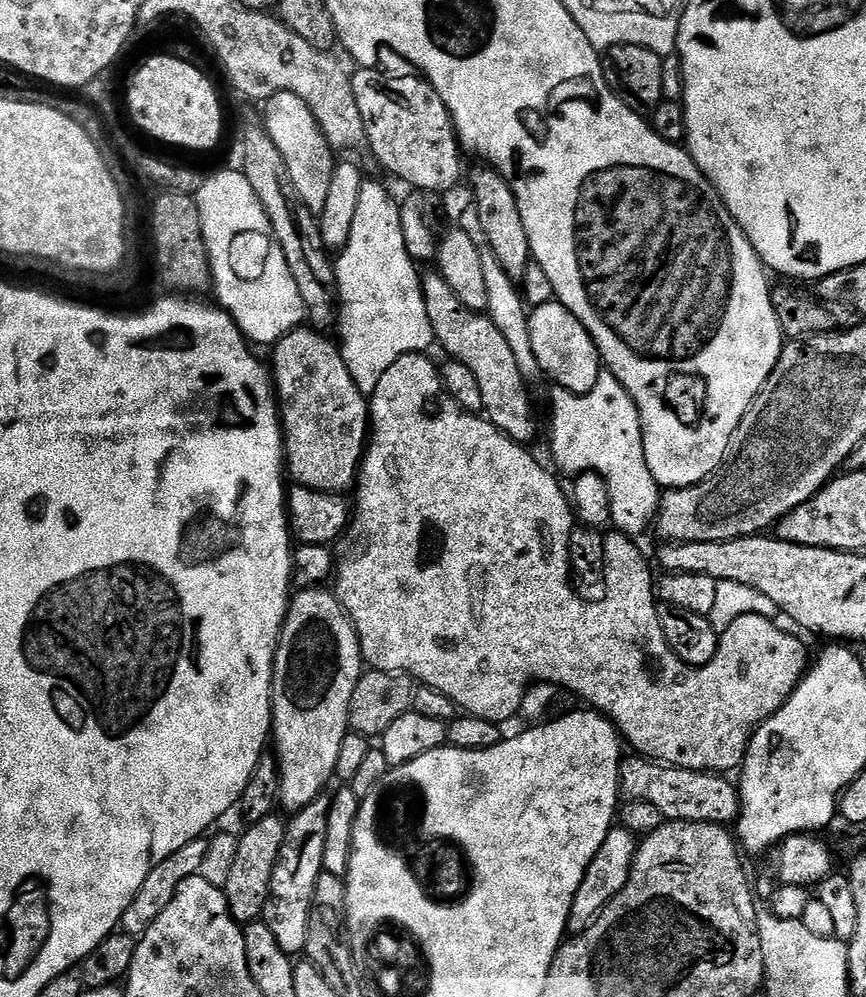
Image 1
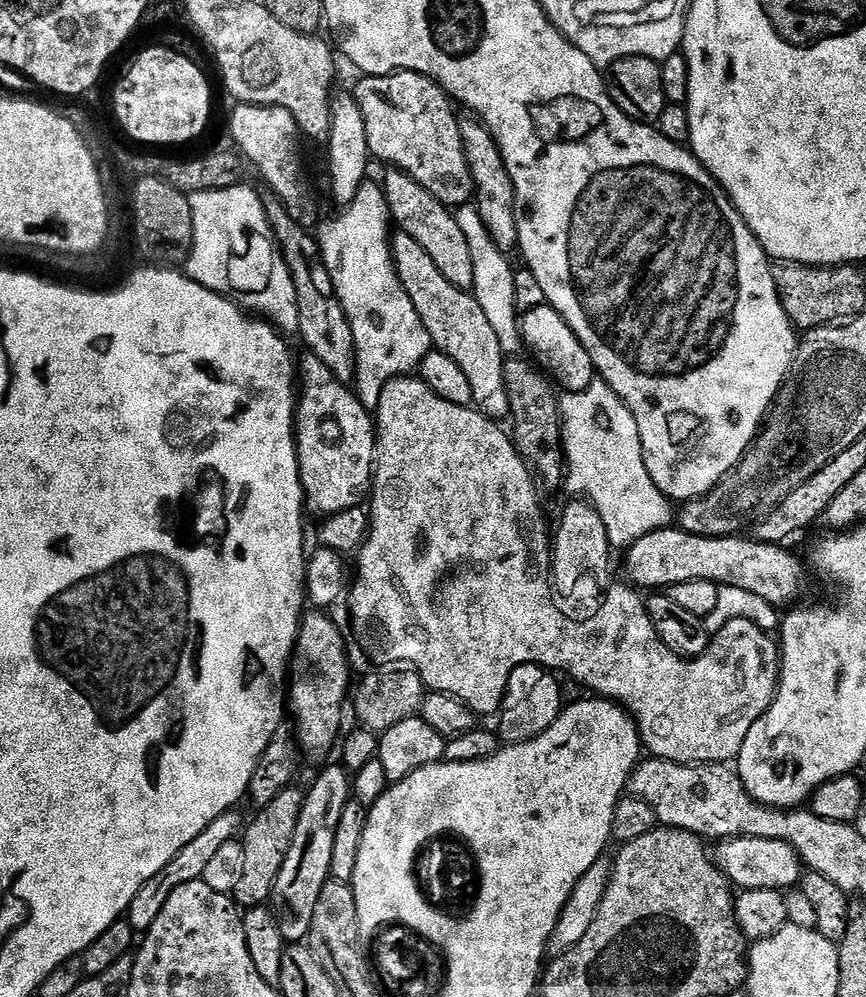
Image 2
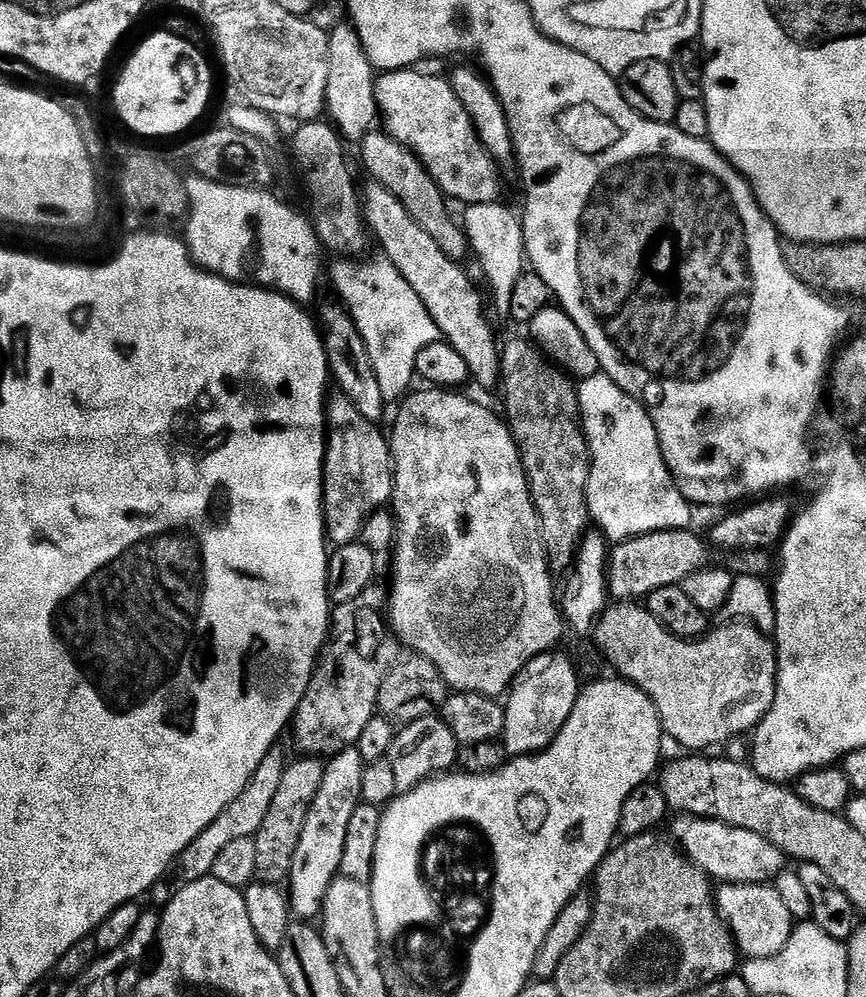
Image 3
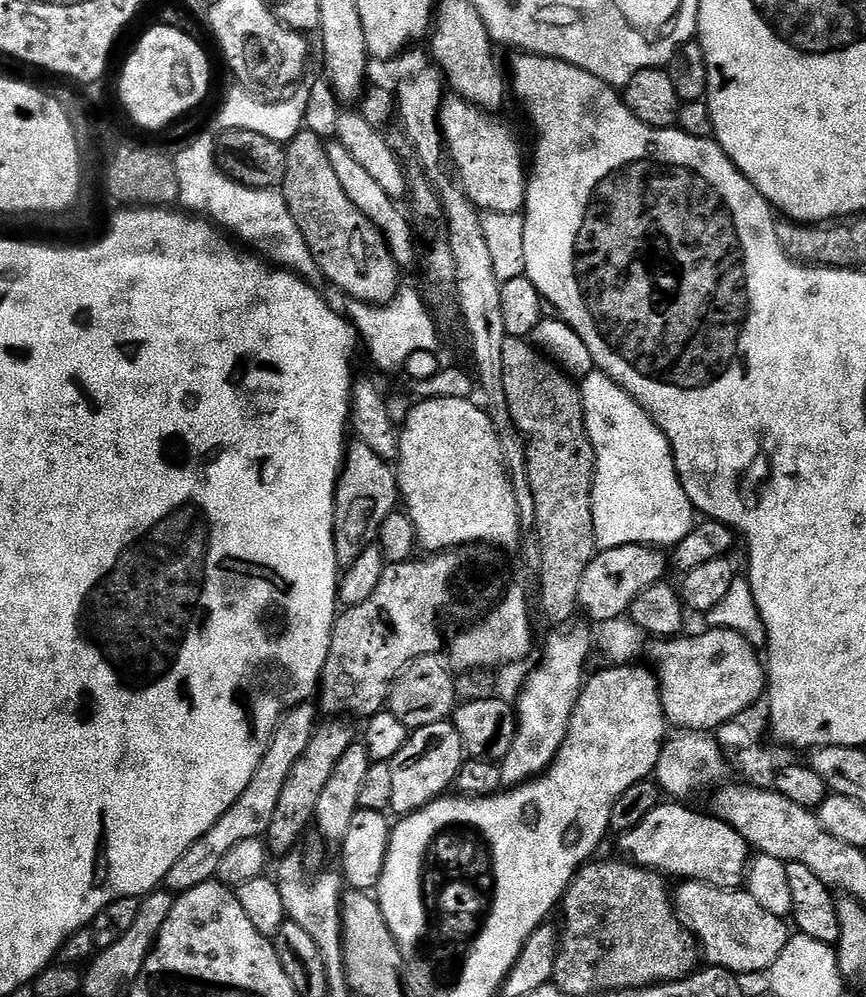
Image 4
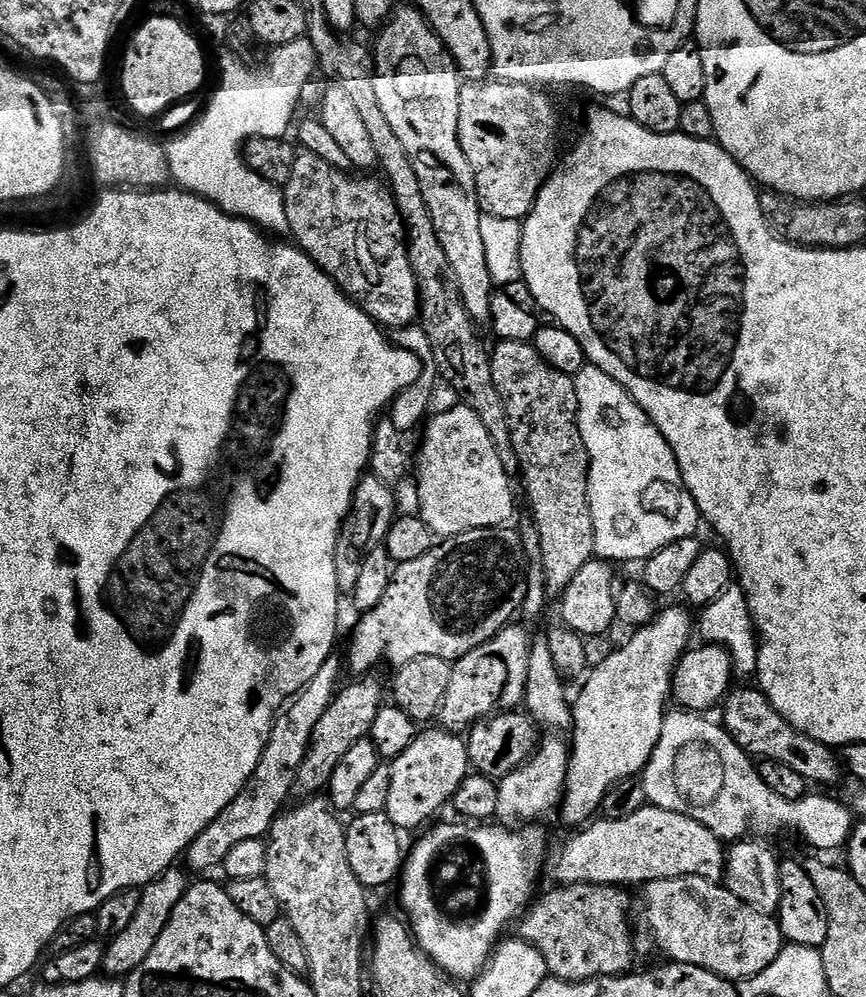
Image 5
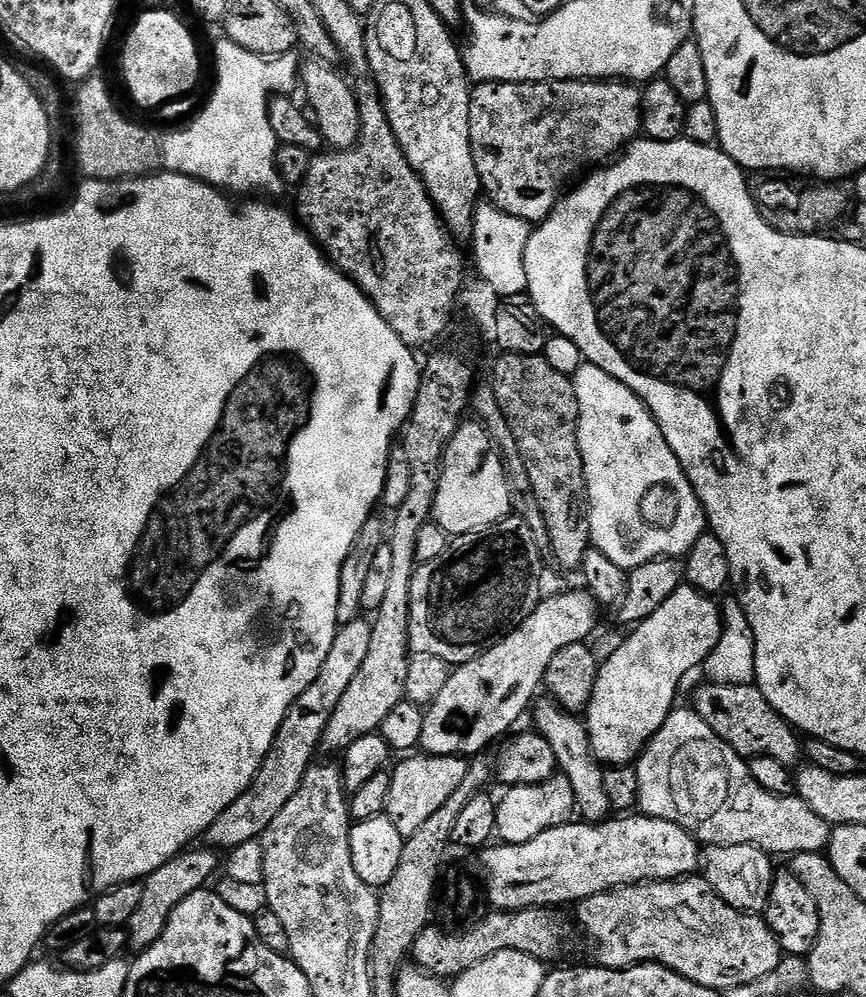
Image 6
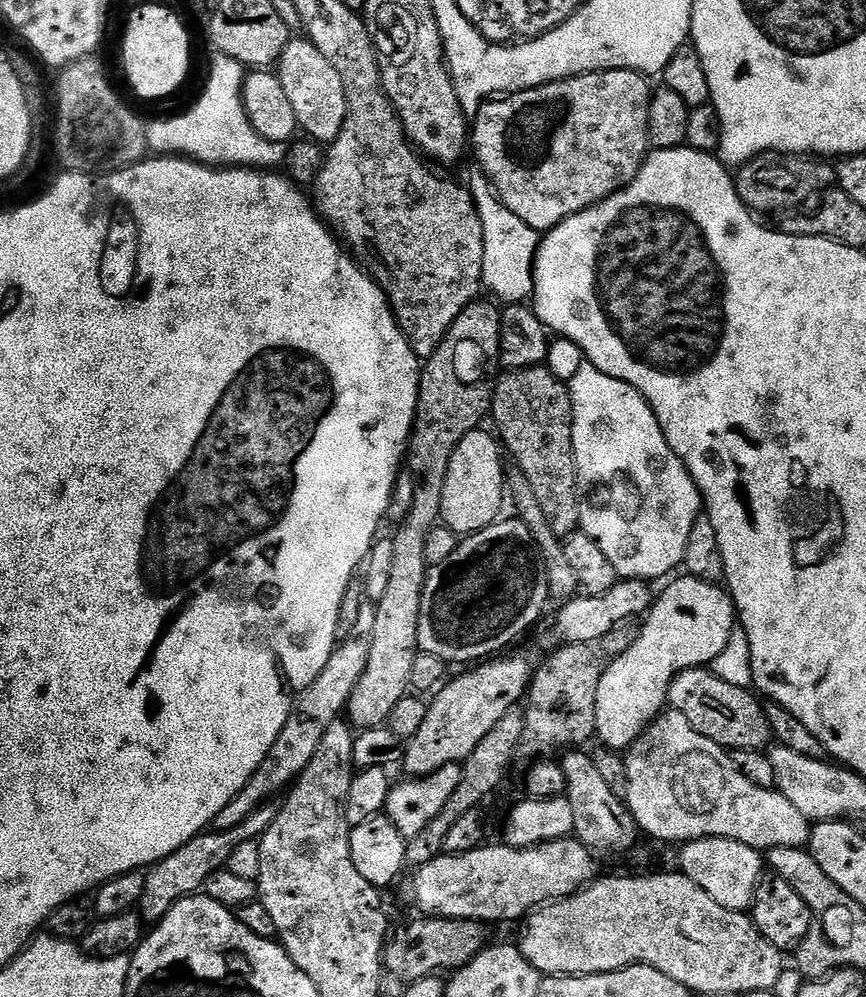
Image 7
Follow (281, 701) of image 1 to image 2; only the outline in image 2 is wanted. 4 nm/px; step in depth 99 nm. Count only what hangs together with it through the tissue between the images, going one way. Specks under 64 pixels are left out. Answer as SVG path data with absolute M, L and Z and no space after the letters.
M320 610L305 615L296 651L290 665L290 712L296 715L294 727L301 745L312 752L324 752L341 735L340 723L344 720L344 699L349 699L348 683L352 668L348 665L348 644L334 621Z

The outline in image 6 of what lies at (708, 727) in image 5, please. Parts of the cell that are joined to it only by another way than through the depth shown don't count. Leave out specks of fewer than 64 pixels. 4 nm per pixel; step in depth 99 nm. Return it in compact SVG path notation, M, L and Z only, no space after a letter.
M677 706L662 722L658 734L648 741L634 767L638 774L639 811L645 816L662 818L666 822L674 822L682 826L690 835L695 836L704 846L734 846L735 844L752 844L773 857L791 858L799 852L824 852L828 847L828 839L832 836L832 828L806 802L793 794L779 796L770 794L770 790L762 790L748 769L748 760L739 756L732 747L691 707Z

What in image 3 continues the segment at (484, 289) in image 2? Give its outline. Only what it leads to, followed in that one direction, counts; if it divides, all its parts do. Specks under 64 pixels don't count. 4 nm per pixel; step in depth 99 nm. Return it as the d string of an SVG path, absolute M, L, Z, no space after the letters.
M504 202L494 204L469 204L463 209L462 227L468 236L471 251L476 252L480 259L480 268L484 271L484 276L488 279L488 288L492 291L492 300L496 303L496 308L501 314L507 314L510 310L510 294L514 294L514 286L518 283L518 278L526 270L526 253L524 251L524 222L512 208L507 208Z

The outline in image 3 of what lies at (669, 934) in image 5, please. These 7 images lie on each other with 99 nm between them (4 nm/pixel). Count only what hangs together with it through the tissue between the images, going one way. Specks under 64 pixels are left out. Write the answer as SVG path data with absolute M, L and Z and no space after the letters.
M771 883L766 884L720 884L715 889L716 908L727 924L729 932L741 957L757 960L778 954L790 938L794 921L790 910Z

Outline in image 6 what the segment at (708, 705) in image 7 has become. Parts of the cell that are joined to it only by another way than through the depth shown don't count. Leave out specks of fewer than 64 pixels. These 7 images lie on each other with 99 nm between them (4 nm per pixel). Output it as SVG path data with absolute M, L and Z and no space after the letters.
M704 682L704 685L693 694L690 704L706 722L706 726L710 726L710 730L714 730L714 734L718 734L718 738L722 738L722 742L729 744L739 756L778 758L778 762L789 766L801 763L801 737L788 721L776 713L770 702L766 702L755 683L726 686Z

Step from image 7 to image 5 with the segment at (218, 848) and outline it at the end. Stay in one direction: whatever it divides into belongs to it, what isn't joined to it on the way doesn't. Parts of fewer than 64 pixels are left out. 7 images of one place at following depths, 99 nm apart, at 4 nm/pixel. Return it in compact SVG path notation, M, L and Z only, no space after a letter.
M176 866L168 868L158 878L144 885L140 894L142 902L138 906L138 911L134 913L133 920L127 924L126 930L122 930L122 934L107 941L104 949L104 972L109 977L126 978L131 972L138 970L138 966L142 966L146 958L150 958L150 950L154 950L158 938L162 938L162 930L166 930L166 922L170 922L174 906L182 902L190 887L189 873L179 872L178 869Z

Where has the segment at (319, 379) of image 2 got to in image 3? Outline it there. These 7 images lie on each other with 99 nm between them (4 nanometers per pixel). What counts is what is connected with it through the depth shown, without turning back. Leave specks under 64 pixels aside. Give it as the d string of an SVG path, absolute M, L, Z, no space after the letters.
M343 394L334 396L326 404L324 527L327 539L342 549L357 543L363 537L368 519L391 501L394 465L390 440L380 433L381 425L364 418L350 398Z

